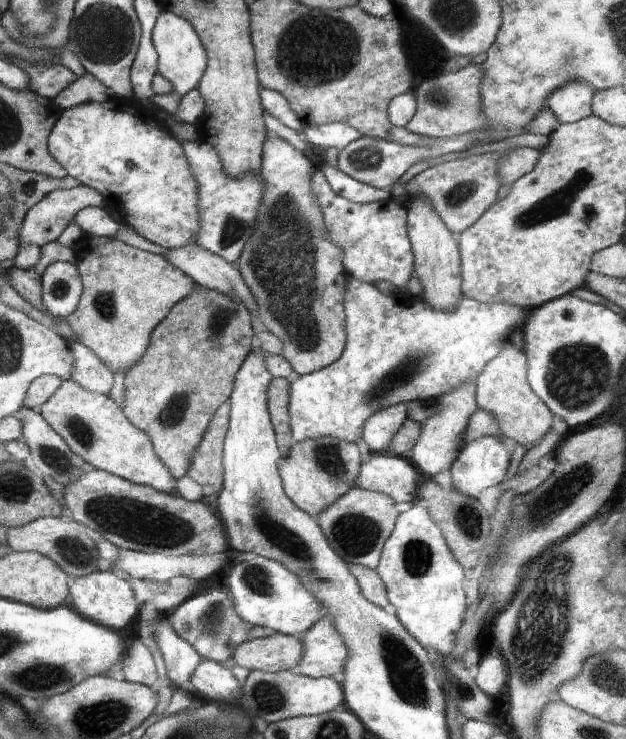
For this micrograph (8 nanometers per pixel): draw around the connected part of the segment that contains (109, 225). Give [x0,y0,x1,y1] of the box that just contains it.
[72,207,119,237]

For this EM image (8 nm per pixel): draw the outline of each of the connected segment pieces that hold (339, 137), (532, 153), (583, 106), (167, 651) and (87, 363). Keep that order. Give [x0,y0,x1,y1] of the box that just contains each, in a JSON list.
[[301,122,362,150],[498,146,542,183],[548,82,593,124],[153,614,203,688],[67,341,114,395]]

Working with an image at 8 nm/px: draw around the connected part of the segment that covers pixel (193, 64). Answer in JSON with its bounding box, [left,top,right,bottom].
[152,10,207,97]

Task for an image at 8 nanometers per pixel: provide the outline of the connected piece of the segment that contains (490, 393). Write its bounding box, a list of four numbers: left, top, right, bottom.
[476,342,553,448]

